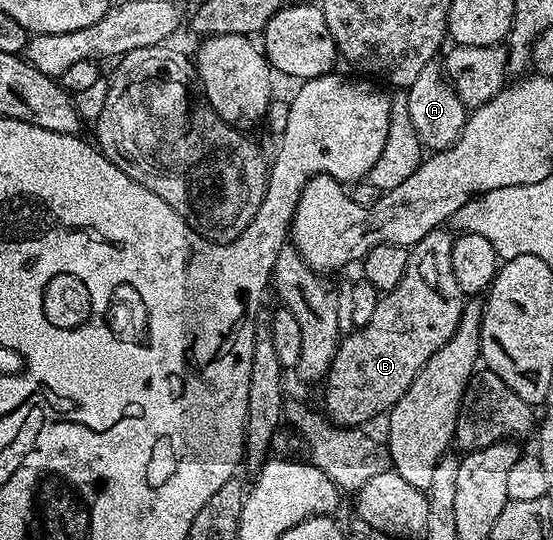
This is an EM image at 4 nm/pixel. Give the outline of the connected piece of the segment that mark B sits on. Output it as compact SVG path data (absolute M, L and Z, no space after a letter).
M437 227L409 249L404 278L400 278L391 292L377 297L378 305L369 309L368 322L361 325L360 330L354 330L358 332L341 337L324 379L324 412L335 425L366 426L373 416L389 413L408 386L412 386L428 358L456 334L464 293L452 274L454 236L445 230L445 227Z

